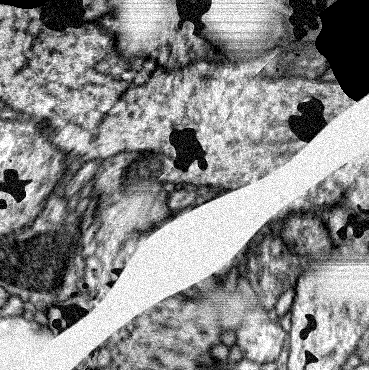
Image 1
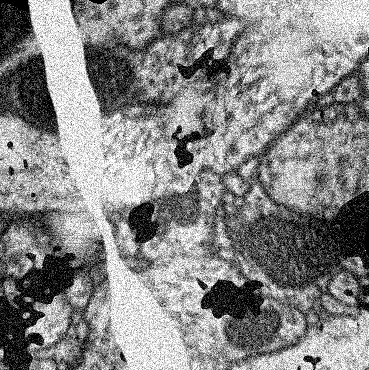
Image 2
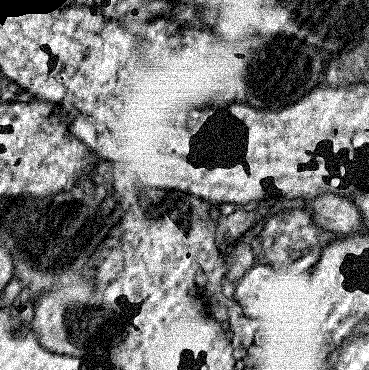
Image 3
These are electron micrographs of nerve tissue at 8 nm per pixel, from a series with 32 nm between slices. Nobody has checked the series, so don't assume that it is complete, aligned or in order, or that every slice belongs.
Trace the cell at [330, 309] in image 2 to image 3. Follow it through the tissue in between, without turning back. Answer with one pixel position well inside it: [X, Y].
[11, 290]

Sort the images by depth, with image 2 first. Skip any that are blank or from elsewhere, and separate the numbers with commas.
2, 1, 3

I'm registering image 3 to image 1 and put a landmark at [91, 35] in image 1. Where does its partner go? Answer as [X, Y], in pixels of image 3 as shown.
[114, 36]

